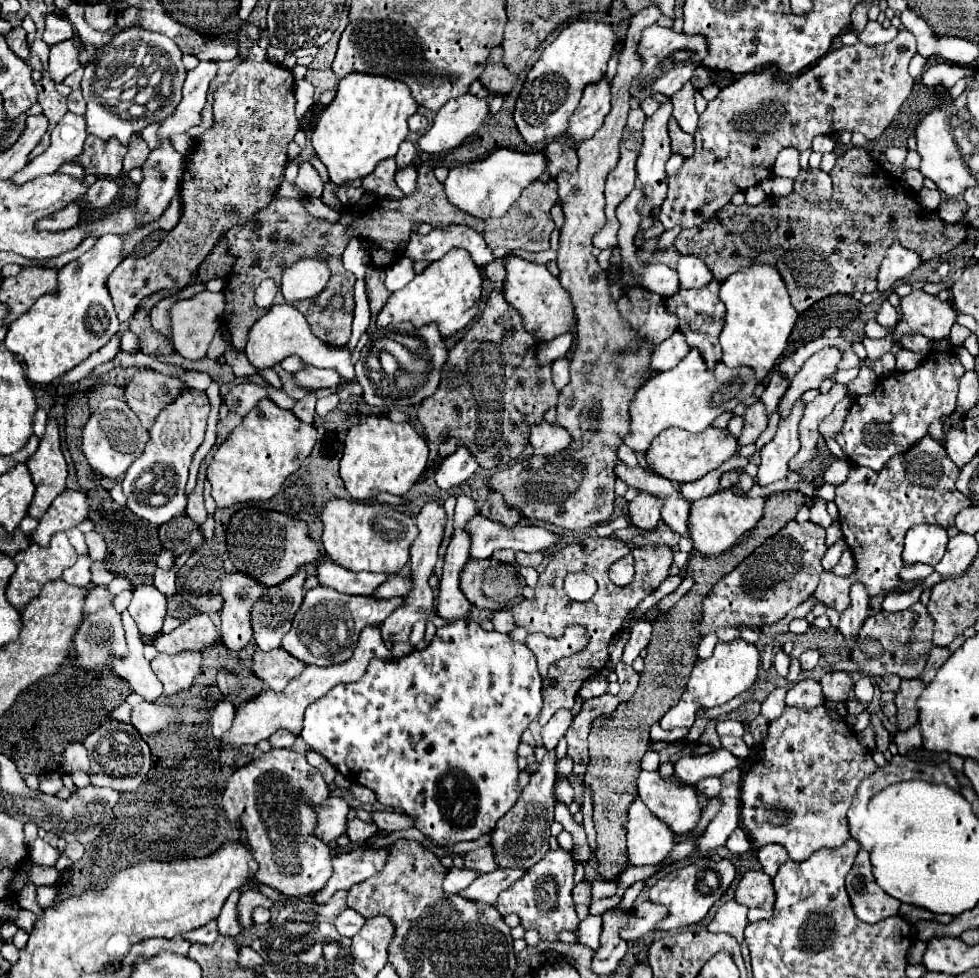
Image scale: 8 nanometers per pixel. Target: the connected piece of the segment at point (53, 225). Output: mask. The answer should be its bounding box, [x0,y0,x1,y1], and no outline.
[35,204,83,232]

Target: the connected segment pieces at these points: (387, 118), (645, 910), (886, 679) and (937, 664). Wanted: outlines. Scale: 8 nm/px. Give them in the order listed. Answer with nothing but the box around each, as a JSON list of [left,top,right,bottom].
[[311,74,417,186],[619,902,667,942],[877,674,901,692],[921,646,949,684]]

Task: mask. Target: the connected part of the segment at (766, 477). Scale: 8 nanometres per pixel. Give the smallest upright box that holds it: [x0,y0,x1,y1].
[757,400,803,486]

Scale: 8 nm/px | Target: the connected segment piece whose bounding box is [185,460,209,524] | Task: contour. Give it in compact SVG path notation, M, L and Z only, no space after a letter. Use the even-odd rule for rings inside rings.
M205 460L199 468L199 478L197 478L197 488L193 490L193 494L187 498L187 514L197 522L197 524L203 524L207 520L207 512L205 512L205 506L203 506L203 482L205 482L205 470L207 470L207 464L209 460Z

